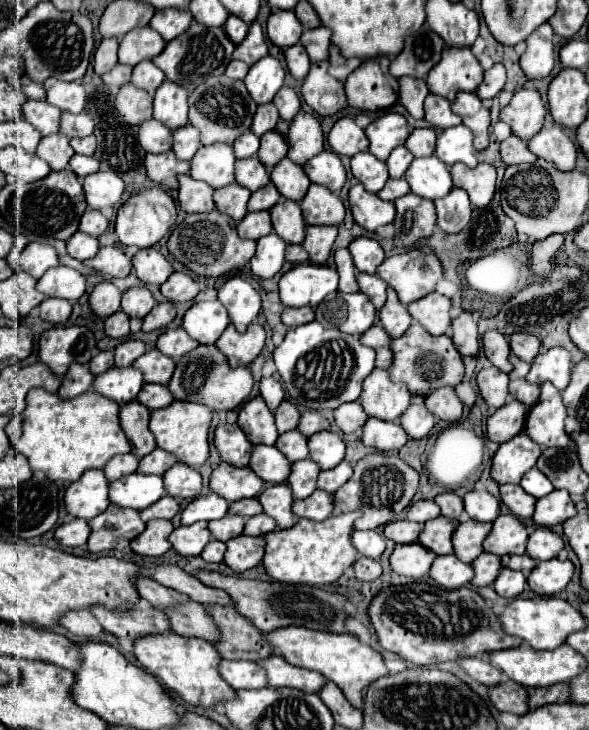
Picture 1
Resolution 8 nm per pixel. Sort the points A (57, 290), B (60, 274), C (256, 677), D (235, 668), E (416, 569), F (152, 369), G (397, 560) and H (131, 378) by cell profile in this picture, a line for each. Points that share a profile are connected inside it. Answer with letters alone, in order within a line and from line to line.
A B
C D
E G
F
H

